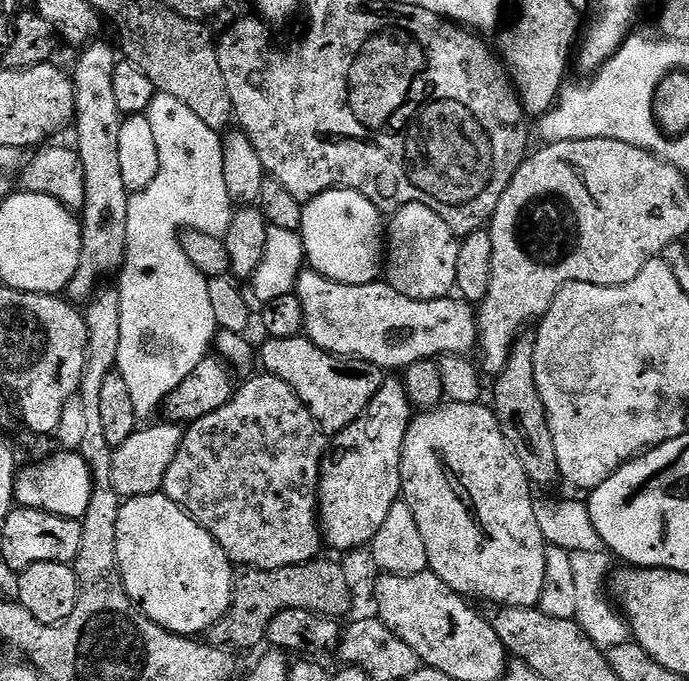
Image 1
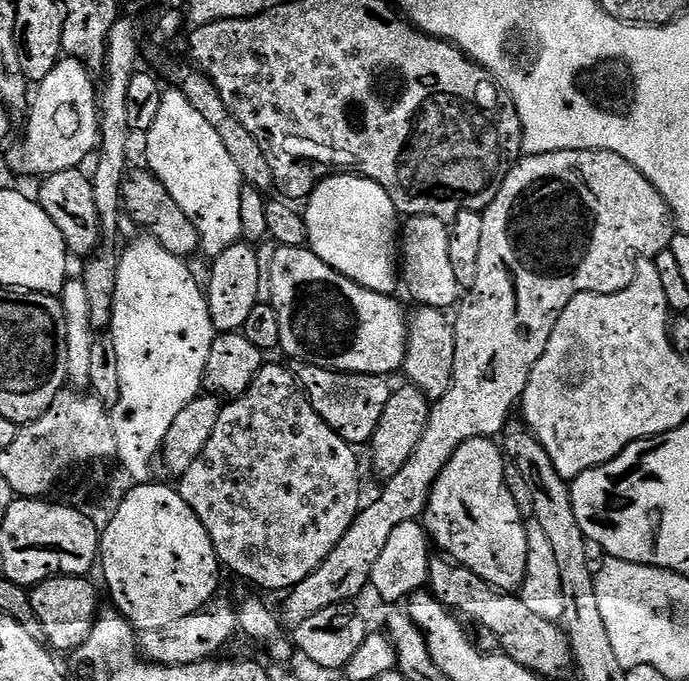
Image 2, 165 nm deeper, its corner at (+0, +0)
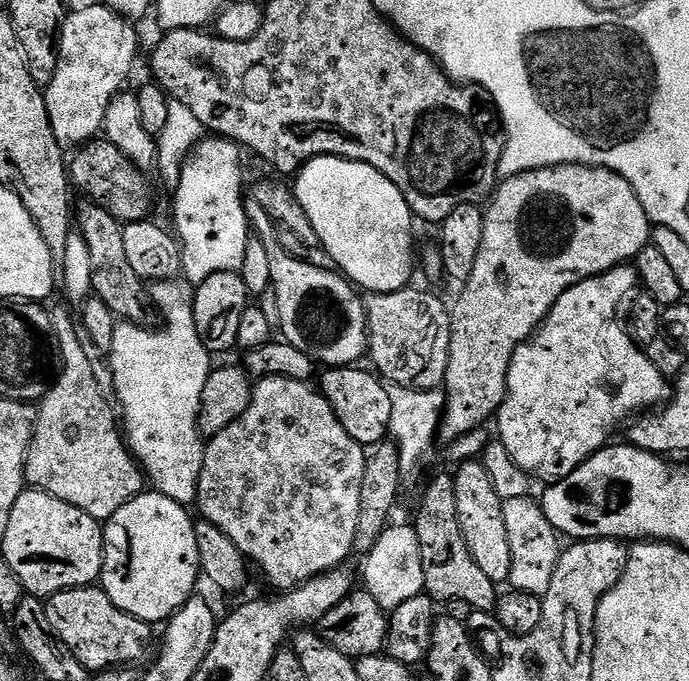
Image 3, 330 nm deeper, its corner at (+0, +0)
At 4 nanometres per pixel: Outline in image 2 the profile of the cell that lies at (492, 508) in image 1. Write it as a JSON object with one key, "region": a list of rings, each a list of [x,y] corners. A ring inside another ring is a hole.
{"region":[[[483,436],[467,440],[448,459],[438,474],[434,486],[428,492],[428,505],[422,517],[424,531],[431,543],[441,548],[447,559],[470,569],[493,588],[505,594],[519,593],[526,578],[526,520],[520,516],[518,507],[506,488],[506,457],[495,439]]]}

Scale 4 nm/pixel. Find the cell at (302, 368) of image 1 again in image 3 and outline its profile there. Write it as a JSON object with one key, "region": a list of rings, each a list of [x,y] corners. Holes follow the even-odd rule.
{"region":[[[349,366],[347,368],[325,367],[319,373],[318,390],[330,402],[338,422],[342,422],[342,430],[354,438],[354,442],[365,446],[375,446],[385,443],[391,426],[390,394],[385,381],[375,371],[364,366]]]}

